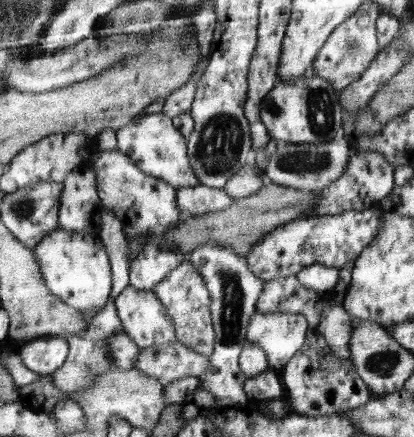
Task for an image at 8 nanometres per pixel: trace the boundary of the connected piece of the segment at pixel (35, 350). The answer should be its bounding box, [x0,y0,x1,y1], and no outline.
[18,336,70,376]

